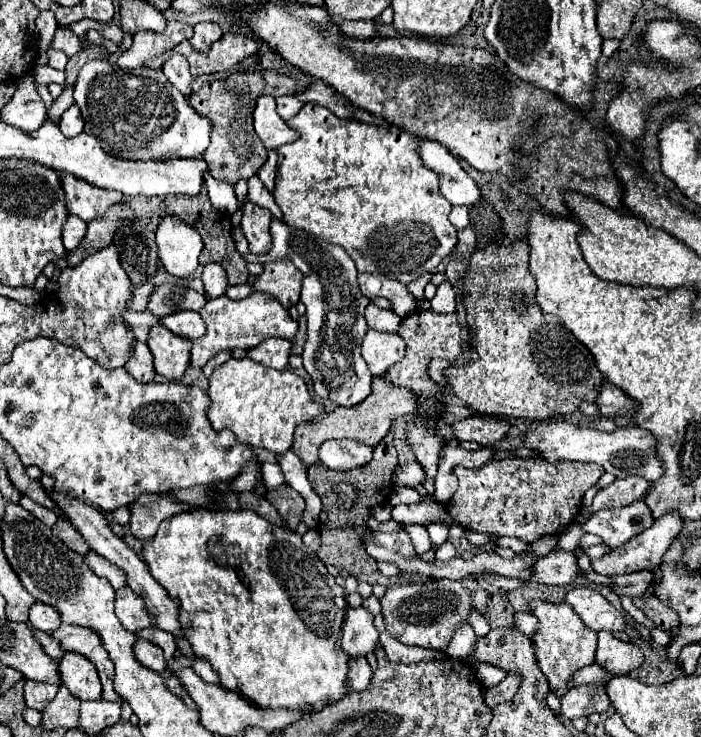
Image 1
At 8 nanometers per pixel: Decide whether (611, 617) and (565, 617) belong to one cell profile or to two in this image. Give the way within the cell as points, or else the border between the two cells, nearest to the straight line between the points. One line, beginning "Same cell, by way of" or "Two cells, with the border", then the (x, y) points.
Two cells, with the border (564, 601), (579, 615), (580, 621), (583, 621), (585, 626), (596, 630), (598, 633)

